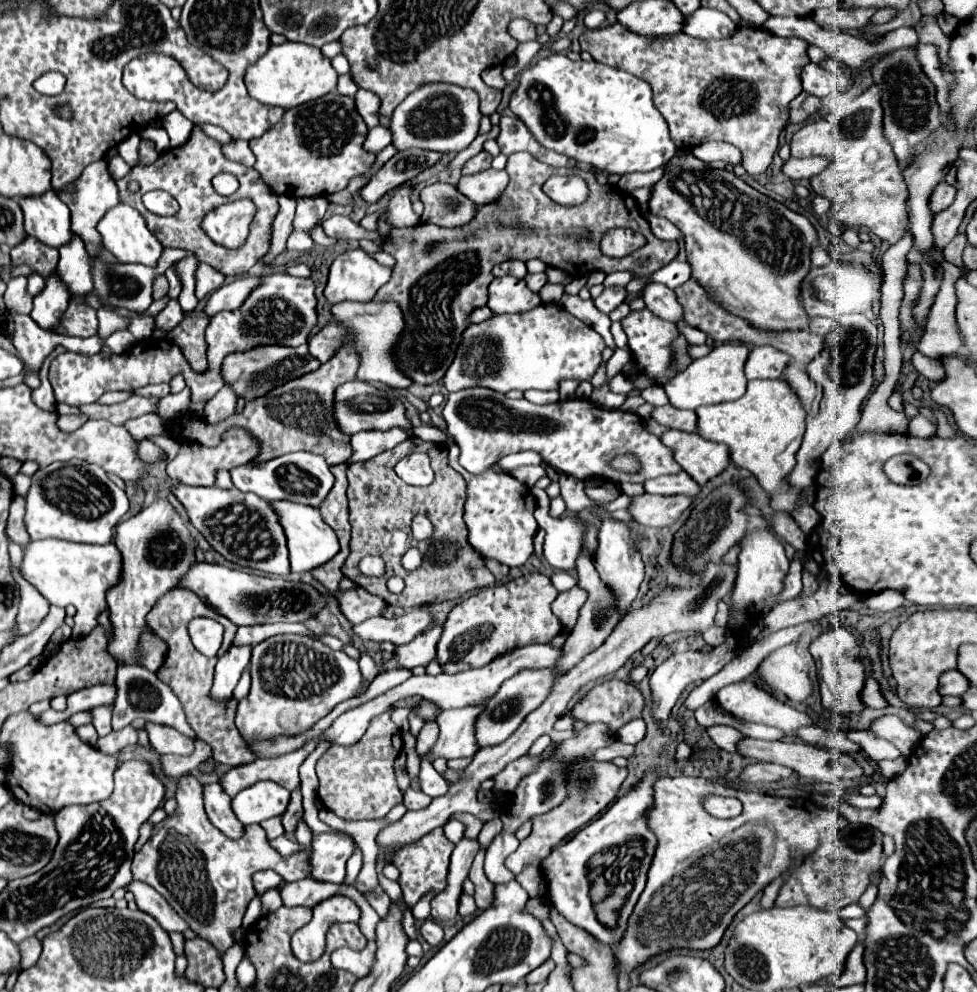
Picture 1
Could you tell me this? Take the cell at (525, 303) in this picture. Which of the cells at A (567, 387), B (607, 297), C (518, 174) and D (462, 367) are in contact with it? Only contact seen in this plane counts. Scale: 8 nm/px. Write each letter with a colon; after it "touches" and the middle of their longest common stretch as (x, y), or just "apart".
A: apart
B: apart
C: touches (487, 290)
D: touches (519, 311)

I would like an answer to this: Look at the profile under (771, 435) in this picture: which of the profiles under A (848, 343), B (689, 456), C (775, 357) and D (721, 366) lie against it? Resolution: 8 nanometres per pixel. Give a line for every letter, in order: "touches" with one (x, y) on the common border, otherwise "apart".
A: touches (796, 454)
B: touches (717, 442)
C: touches (764, 378)
D: touches (725, 402)

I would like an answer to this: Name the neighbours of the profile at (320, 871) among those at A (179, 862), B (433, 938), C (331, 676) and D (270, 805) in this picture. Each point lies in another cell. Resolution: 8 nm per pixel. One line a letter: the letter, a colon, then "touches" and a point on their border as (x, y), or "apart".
A: touches (310, 864)
B: apart
C: apart
D: apart

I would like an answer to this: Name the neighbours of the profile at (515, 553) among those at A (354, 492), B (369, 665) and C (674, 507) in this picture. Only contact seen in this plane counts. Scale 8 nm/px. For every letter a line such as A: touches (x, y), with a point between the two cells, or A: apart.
A: touches (463, 504)
B: apart
C: apart

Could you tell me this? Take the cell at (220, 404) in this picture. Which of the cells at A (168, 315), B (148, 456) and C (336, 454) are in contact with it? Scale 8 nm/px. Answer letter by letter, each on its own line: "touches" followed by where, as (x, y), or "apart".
A: apart
B: apart
C: touches (217, 421)

